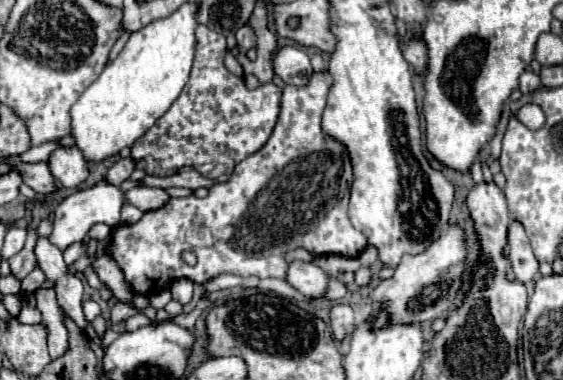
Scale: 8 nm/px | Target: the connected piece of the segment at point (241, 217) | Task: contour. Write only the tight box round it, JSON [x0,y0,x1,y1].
[110,73,368,297]

